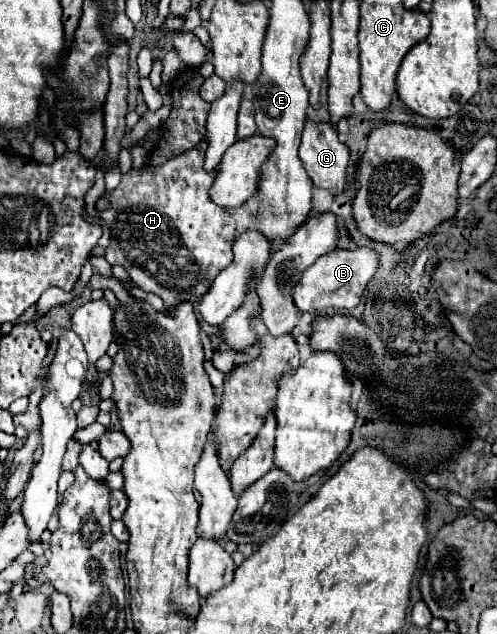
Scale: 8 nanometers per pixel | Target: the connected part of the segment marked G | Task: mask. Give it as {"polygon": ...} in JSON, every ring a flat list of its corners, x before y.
{"polygon":[[311,121,305,123,305,131,301,137,301,147,299,147,299,159,315,187,327,189,333,195,343,193,347,163,349,163,349,149,337,139,337,131,329,123,311,123]]}

